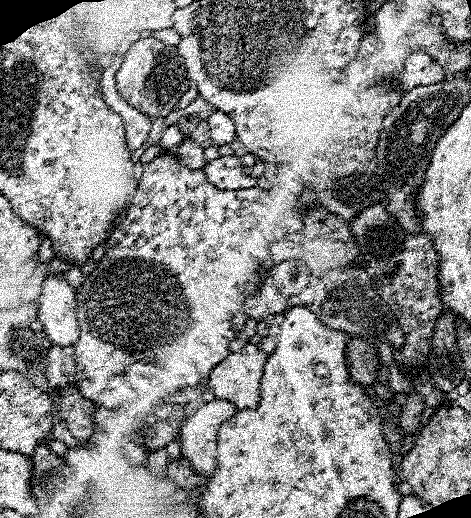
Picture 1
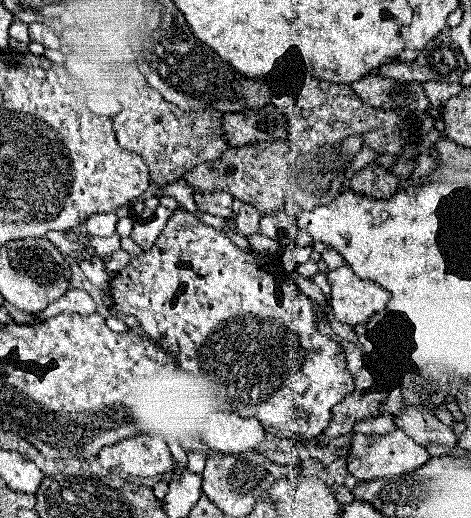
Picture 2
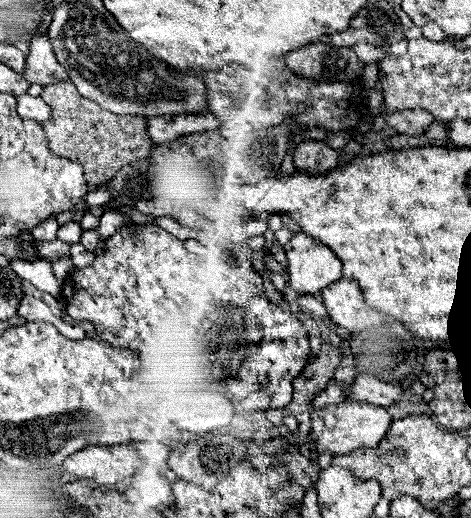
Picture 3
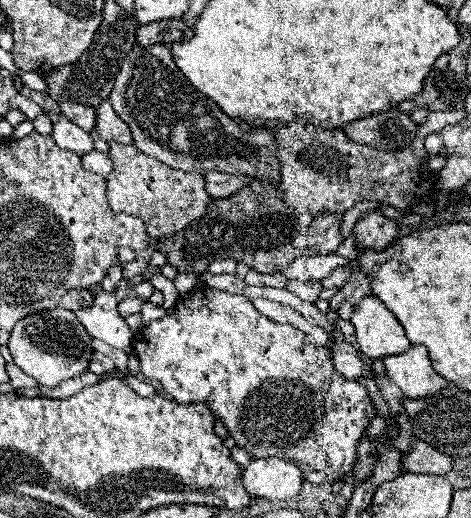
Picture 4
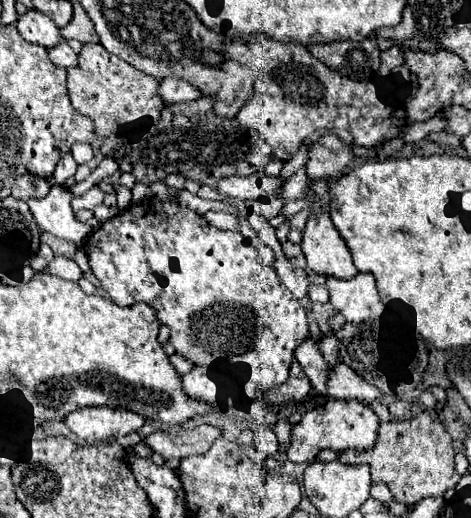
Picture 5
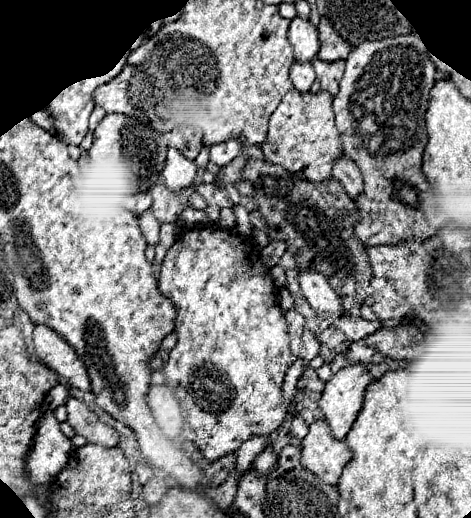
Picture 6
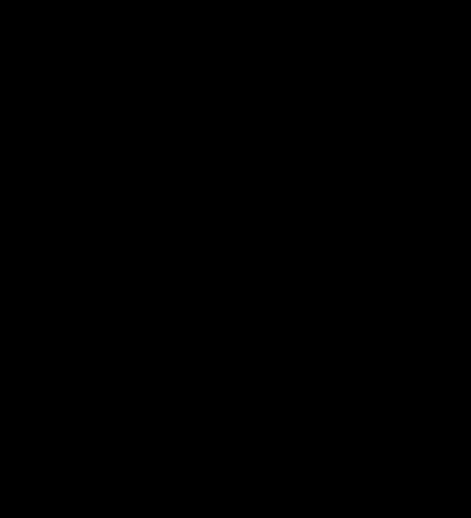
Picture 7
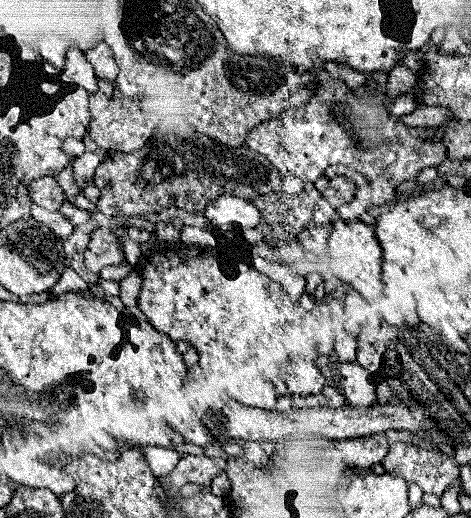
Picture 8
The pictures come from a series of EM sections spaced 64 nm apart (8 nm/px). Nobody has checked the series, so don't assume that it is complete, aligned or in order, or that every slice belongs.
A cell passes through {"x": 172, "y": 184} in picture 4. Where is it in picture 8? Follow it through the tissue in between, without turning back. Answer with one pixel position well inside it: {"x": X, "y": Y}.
{"x": 117, "y": 124}

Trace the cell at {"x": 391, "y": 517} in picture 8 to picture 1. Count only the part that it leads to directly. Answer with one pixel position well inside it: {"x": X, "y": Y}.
{"x": 5, "y": 474}

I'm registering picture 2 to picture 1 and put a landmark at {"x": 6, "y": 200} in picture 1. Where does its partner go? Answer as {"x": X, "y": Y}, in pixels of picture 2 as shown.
{"x": 102, "y": 451}

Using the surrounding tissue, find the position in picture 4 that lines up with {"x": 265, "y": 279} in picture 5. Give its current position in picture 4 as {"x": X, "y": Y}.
{"x": 320, "y": 360}

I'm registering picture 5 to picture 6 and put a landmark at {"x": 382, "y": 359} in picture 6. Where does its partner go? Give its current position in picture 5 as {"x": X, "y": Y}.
{"x": 323, "y": 186}

